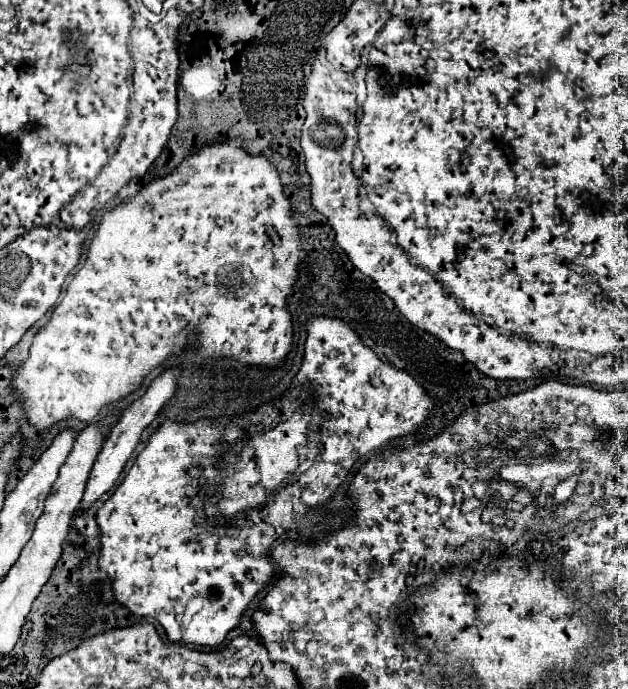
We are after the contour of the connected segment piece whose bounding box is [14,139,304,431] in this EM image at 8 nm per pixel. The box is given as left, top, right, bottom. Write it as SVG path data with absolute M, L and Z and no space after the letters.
M240 139L226 141L226 143L212 143L184 159L178 169L162 179L154 179L152 183L144 185L132 199L126 199L122 207L112 209L104 215L90 247L88 257L80 271L74 273L68 291L60 305L54 309L52 319L40 329L32 341L30 357L22 363L22 367L14 375L14 387L16 397L22 403L22 409L26 411L28 421L38 429L44 431L52 423L76 417L84 423L90 423L98 409L102 409L108 403L116 403L124 395L132 393L142 379L158 365L162 365L166 359L170 359L172 353L180 353L186 347L186 337L190 331L194 331L198 339L200 355L196 357L196 365L210 357L234 357L242 363L252 365L264 365L264 367L278 367L282 365L286 353L292 347L292 317L286 309L286 295L292 289L292 283L296 281L296 267L300 263L300 257L304 255L300 247L300 233L296 227L296 221L290 217L290 203L282 193L282 183L268 159L262 155L252 157L240 147Z

